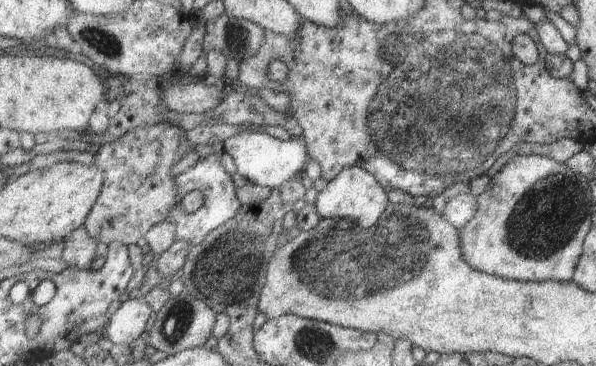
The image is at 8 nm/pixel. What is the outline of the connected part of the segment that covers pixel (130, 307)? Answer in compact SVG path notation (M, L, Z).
M129 297L109 320L105 336L113 343L129 345L139 340L151 319L152 307L143 299Z

